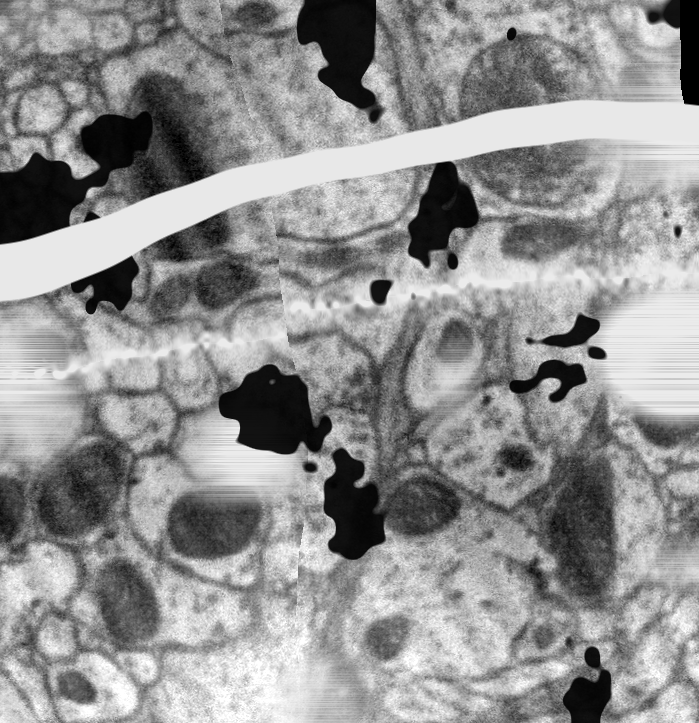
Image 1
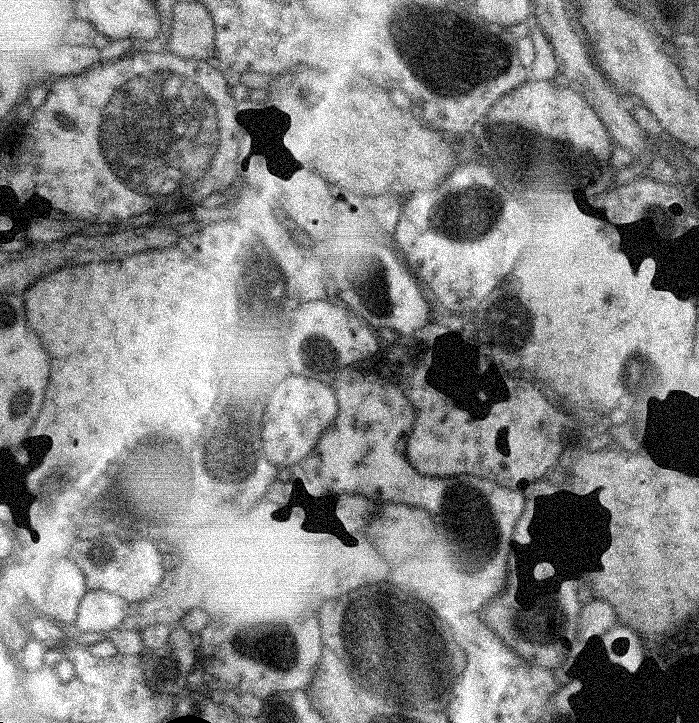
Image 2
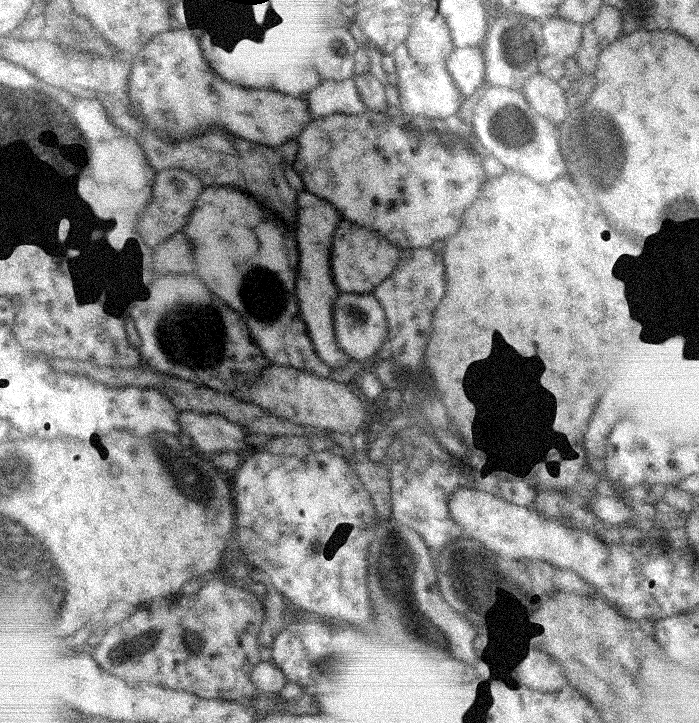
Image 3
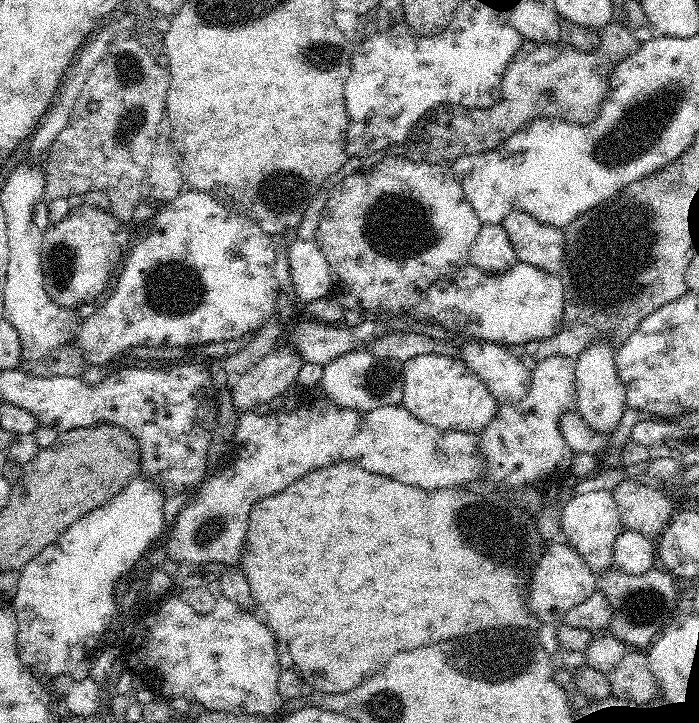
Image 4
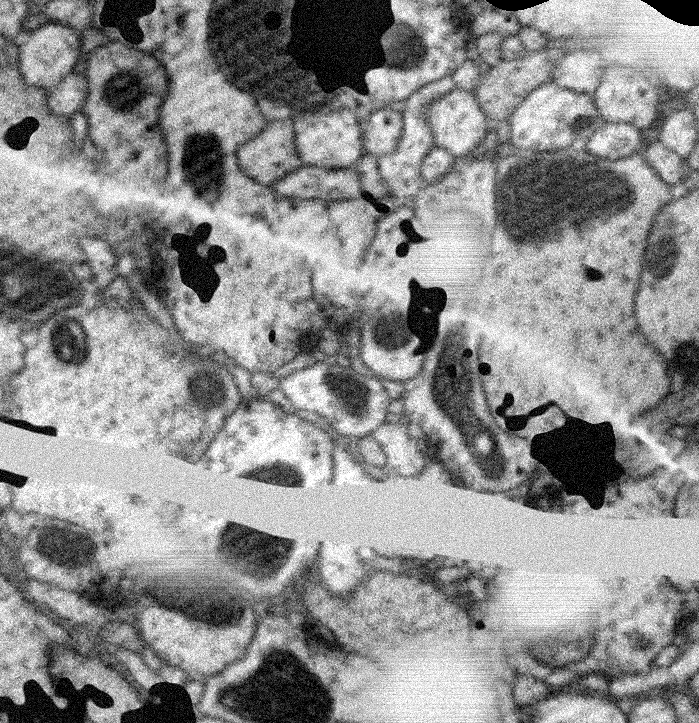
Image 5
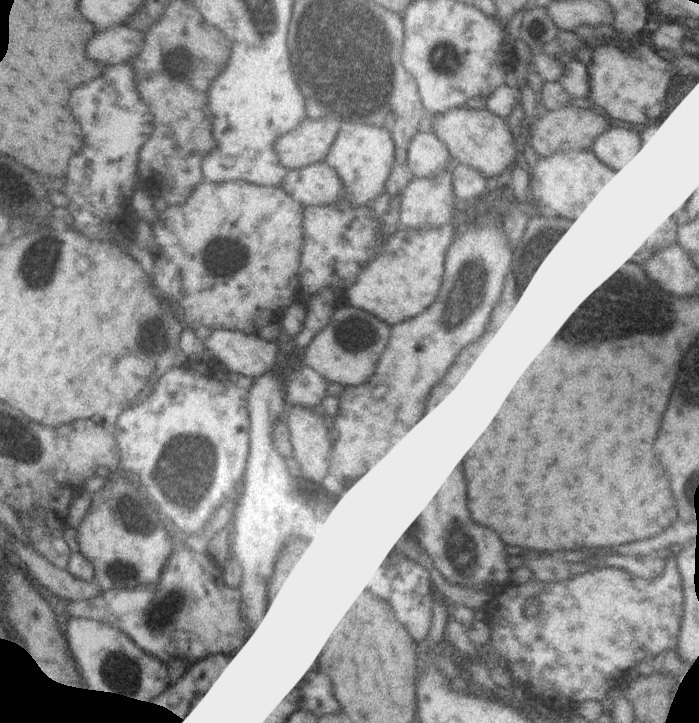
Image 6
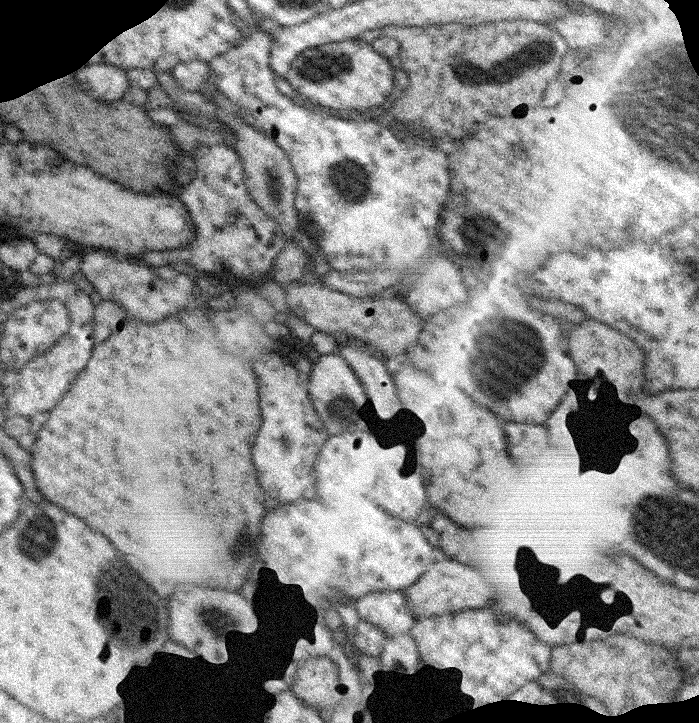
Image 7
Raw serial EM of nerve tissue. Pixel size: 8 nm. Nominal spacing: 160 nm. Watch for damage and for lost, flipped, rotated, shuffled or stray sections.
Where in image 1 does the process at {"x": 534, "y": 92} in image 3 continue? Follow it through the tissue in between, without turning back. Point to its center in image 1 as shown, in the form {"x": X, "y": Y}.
{"x": 42, "y": 110}

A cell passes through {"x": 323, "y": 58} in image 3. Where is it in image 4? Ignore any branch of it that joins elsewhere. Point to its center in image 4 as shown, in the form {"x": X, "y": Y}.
{"x": 691, "y": 439}

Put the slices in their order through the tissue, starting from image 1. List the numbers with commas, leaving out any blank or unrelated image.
1, 2, 5, 6, 4, 7, 3

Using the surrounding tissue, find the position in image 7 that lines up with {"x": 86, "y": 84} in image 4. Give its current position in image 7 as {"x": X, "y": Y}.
{"x": 510, "y": 24}

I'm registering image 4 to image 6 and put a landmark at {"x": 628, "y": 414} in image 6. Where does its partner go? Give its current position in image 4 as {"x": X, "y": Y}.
{"x": 418, "y": 612}

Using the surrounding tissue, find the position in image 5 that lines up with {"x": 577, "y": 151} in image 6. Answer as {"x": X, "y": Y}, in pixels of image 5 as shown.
{"x": 536, "y": 93}

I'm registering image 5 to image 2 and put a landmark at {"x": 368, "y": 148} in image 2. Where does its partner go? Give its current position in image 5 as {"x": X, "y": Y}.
{"x": 357, "y": 595}

